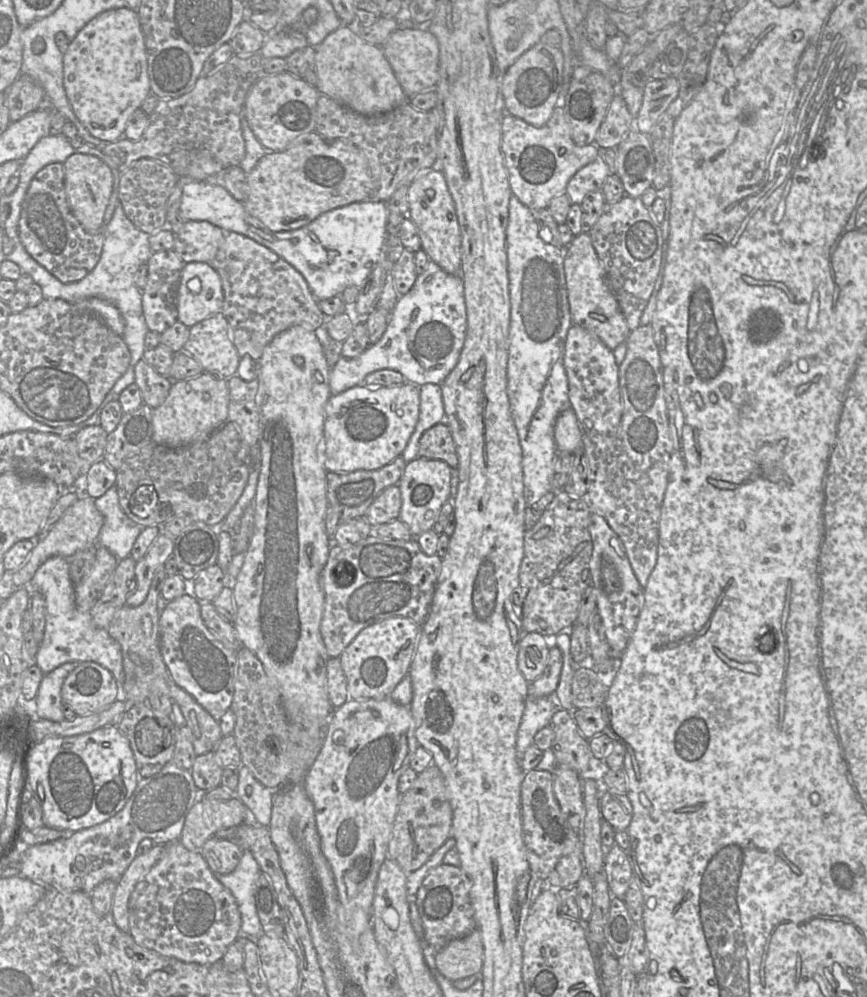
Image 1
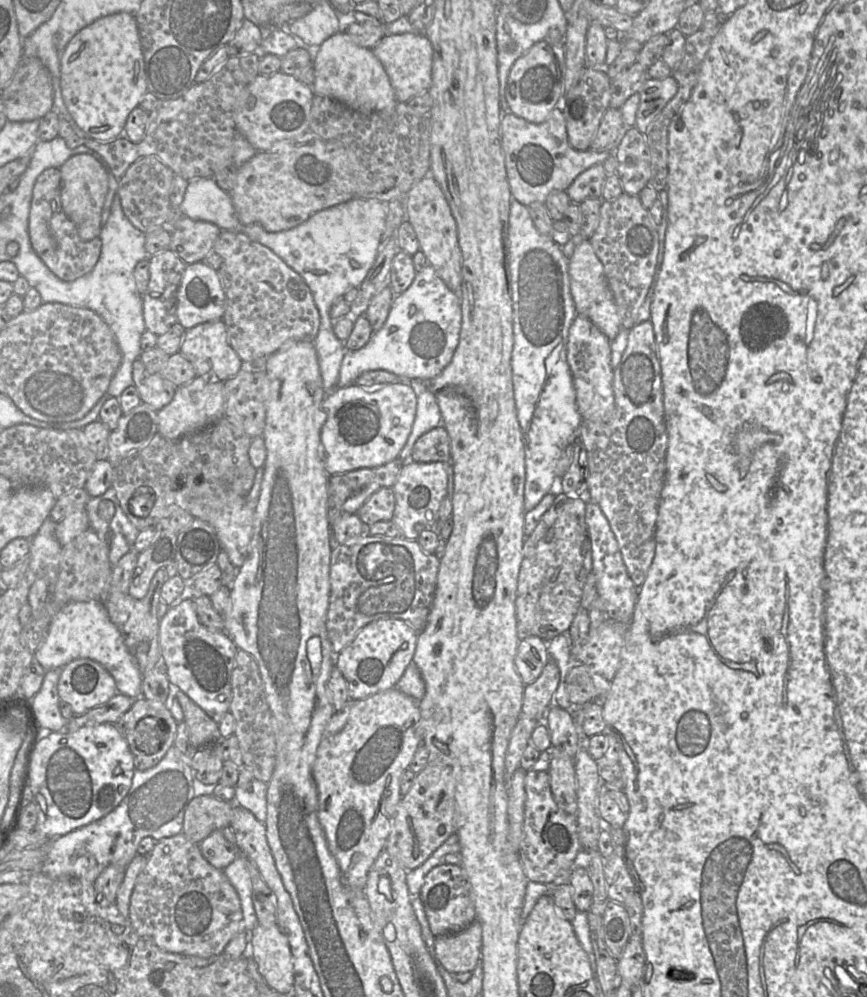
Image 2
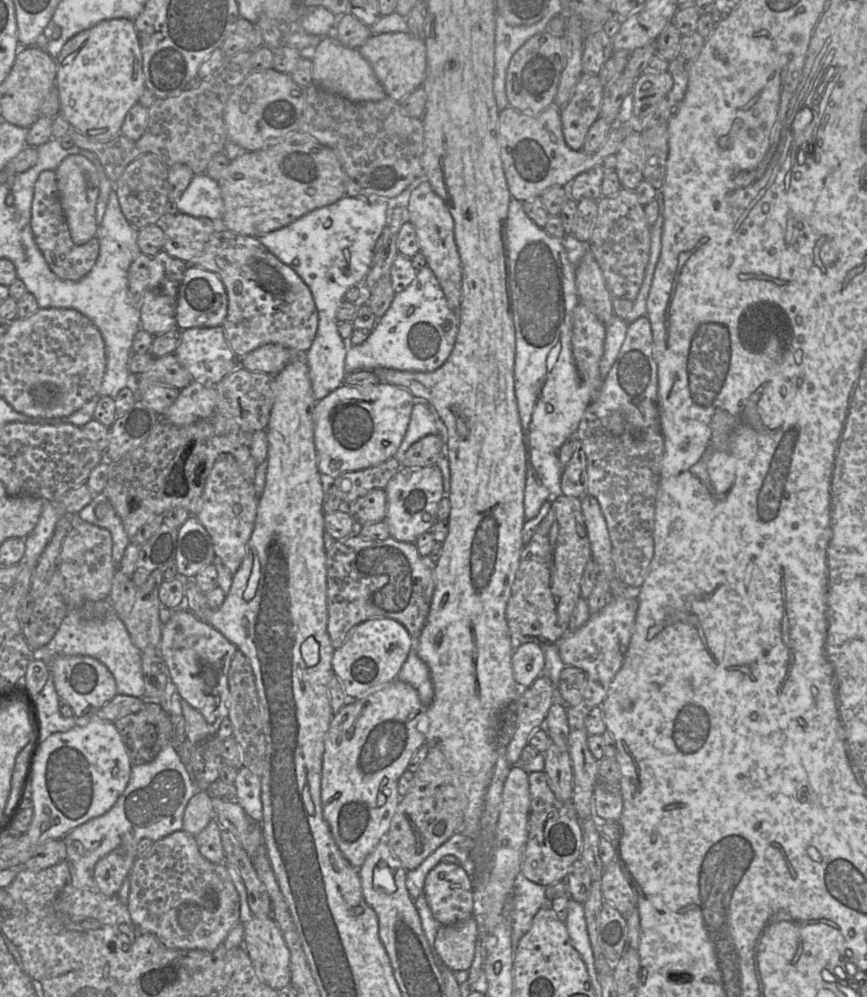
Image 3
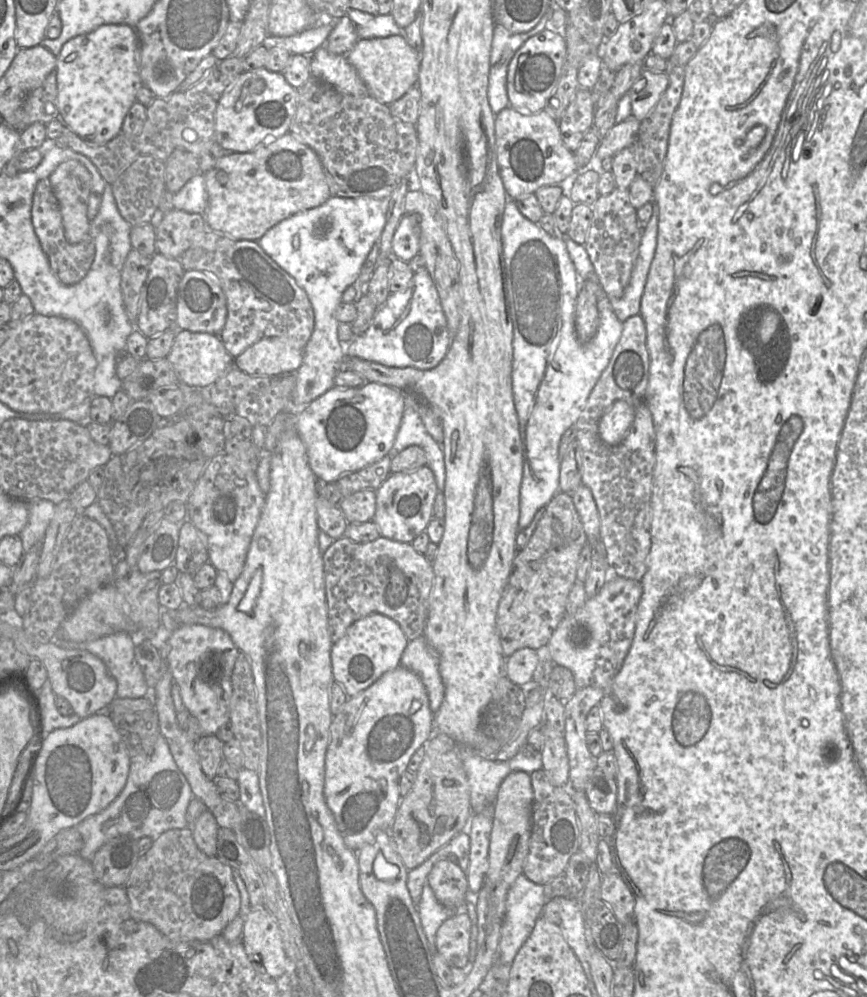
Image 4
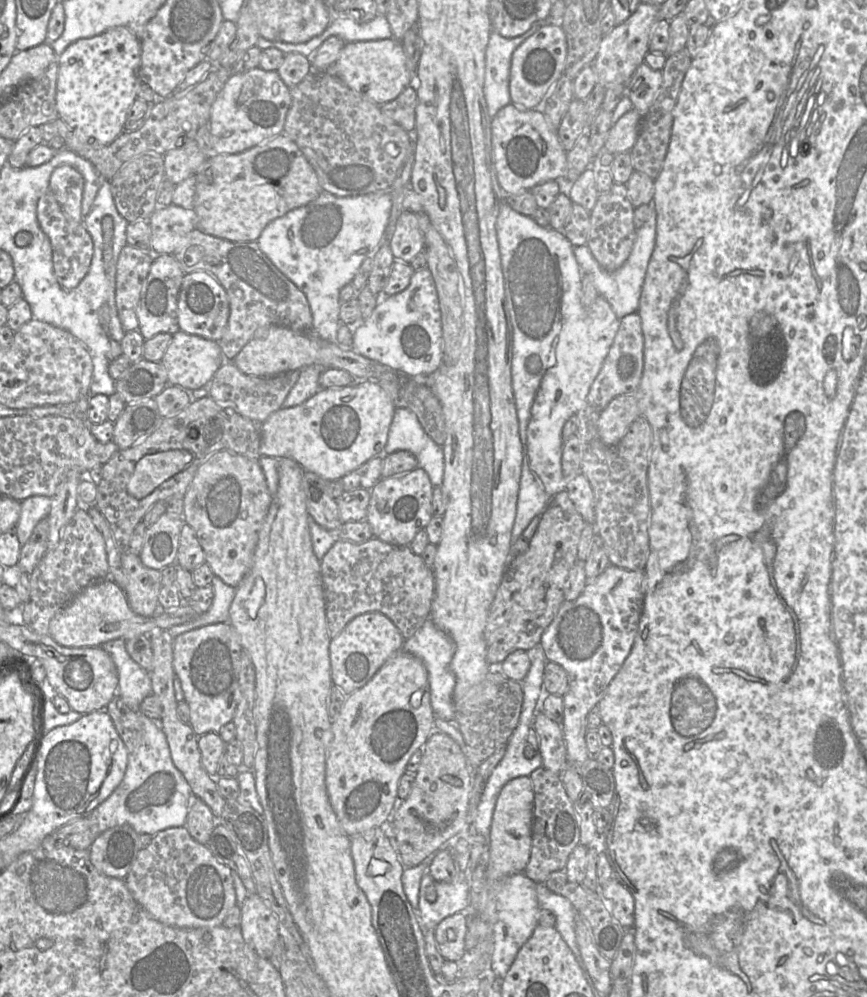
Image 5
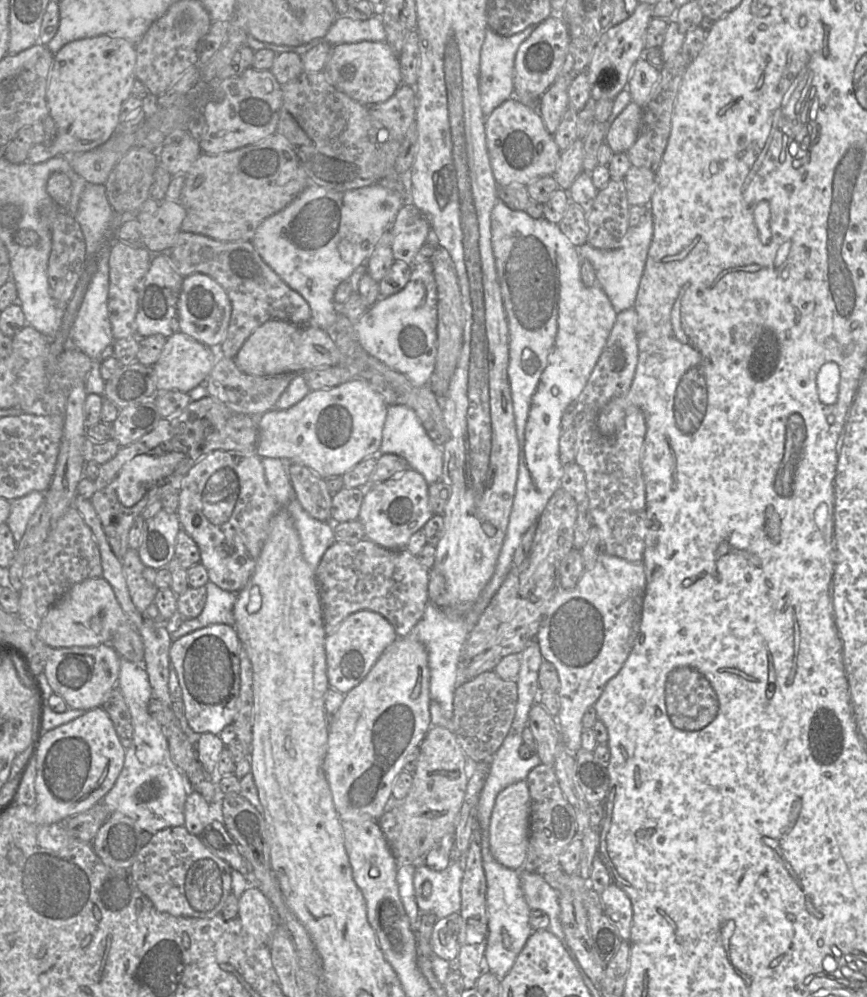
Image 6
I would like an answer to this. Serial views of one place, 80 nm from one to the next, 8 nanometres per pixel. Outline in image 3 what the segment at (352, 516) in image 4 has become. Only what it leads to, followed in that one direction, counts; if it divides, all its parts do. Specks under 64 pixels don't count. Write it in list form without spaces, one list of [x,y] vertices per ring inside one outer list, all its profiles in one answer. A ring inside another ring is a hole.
[[[372,489],[349,505],[347,511],[353,516],[358,526],[379,522],[385,519],[387,512],[387,496],[384,489]]]

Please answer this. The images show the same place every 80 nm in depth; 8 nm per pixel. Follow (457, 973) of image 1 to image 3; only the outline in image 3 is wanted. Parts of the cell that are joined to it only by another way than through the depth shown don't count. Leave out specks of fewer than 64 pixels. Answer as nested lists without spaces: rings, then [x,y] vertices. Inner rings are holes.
[[[473,917],[452,925],[441,925],[437,931],[434,952],[453,972],[469,970],[475,955],[478,924]]]

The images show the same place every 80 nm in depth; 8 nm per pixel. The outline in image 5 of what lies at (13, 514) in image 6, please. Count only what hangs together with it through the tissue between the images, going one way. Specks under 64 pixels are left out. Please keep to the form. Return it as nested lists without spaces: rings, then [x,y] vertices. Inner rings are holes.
[[[36,495],[21,501],[21,513],[15,531],[21,546],[30,538],[35,526],[48,517],[52,498]]]

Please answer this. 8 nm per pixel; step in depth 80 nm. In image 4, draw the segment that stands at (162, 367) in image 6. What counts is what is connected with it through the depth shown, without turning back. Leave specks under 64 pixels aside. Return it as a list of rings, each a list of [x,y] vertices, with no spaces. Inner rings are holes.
[[[176,330],[172,348],[166,358],[171,363],[180,385],[188,388],[208,388],[233,366],[234,361],[219,335],[188,330]]]

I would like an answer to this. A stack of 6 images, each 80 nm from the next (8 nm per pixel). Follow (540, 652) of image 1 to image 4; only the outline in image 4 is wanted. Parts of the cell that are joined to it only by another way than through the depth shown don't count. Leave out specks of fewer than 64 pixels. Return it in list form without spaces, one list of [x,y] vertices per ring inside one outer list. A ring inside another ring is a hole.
[[[522,648],[507,657],[504,662],[504,675],[513,683],[526,687],[533,681],[534,673],[540,660],[536,650]]]

